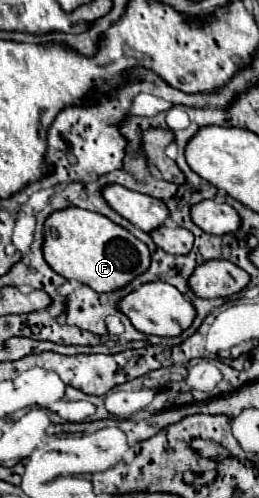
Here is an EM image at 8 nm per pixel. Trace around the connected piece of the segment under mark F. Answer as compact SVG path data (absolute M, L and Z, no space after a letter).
M66 207L46 217L42 253L58 275L76 279L98 293L110 293L124 287L150 265L150 251L140 239L108 217L80 207Z

